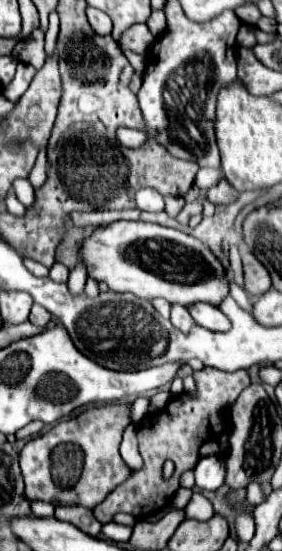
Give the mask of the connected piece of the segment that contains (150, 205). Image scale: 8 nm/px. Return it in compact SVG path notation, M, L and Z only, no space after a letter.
M139 189L135 193L135 207L141 211L163 211L163 197L151 189Z

